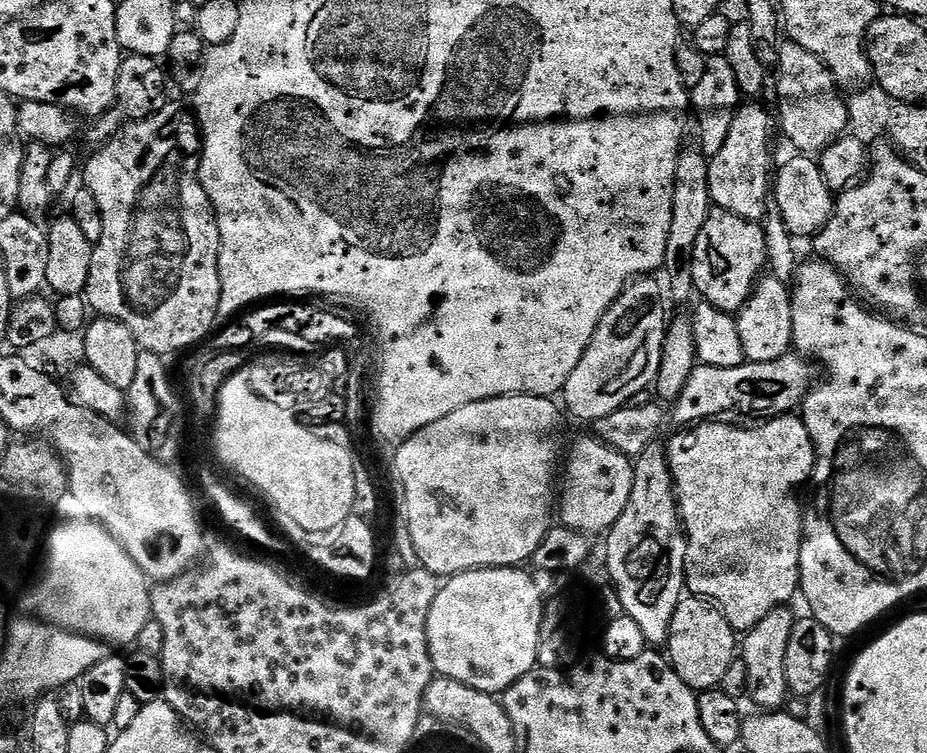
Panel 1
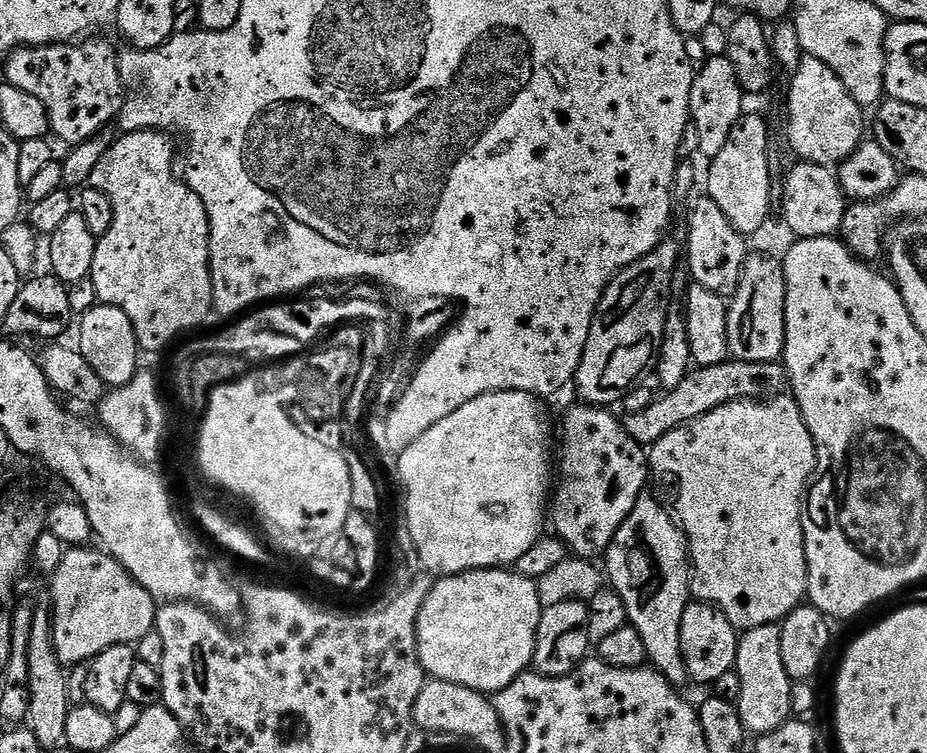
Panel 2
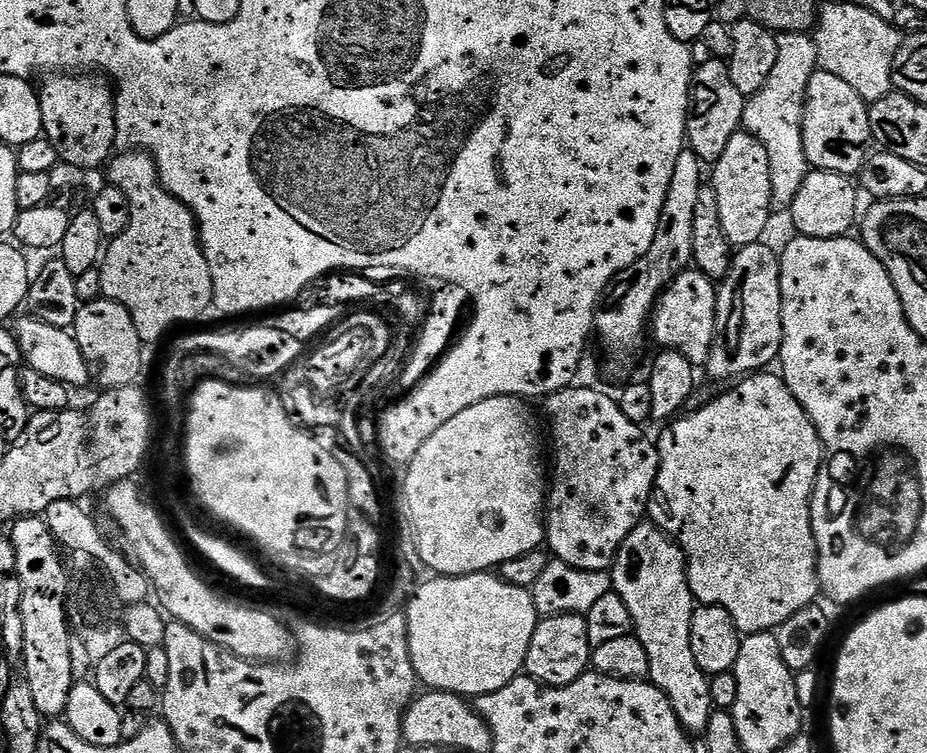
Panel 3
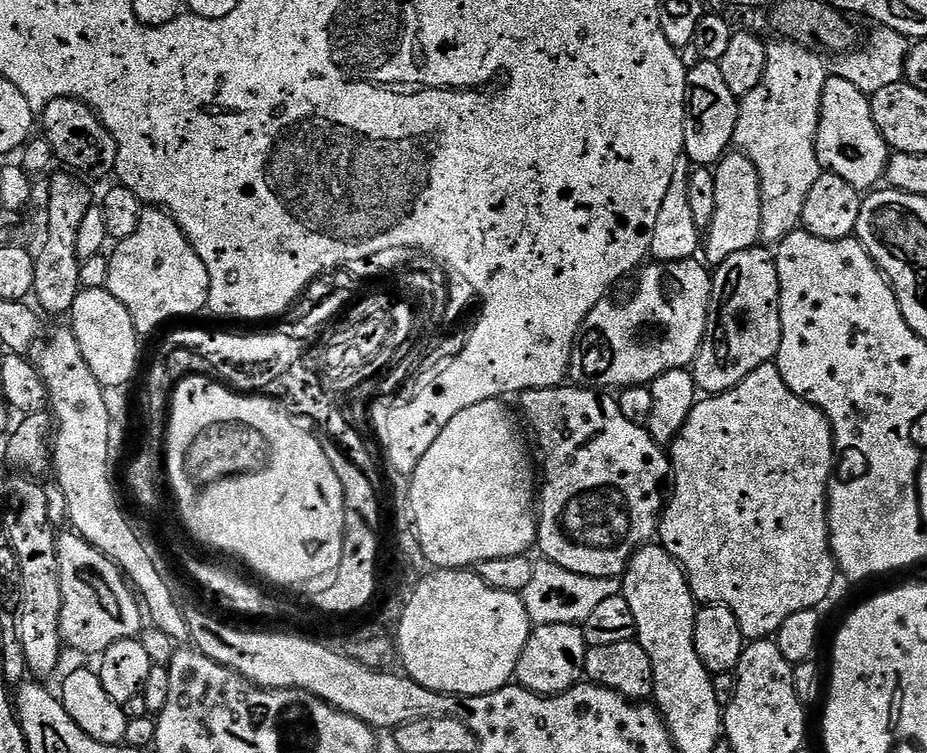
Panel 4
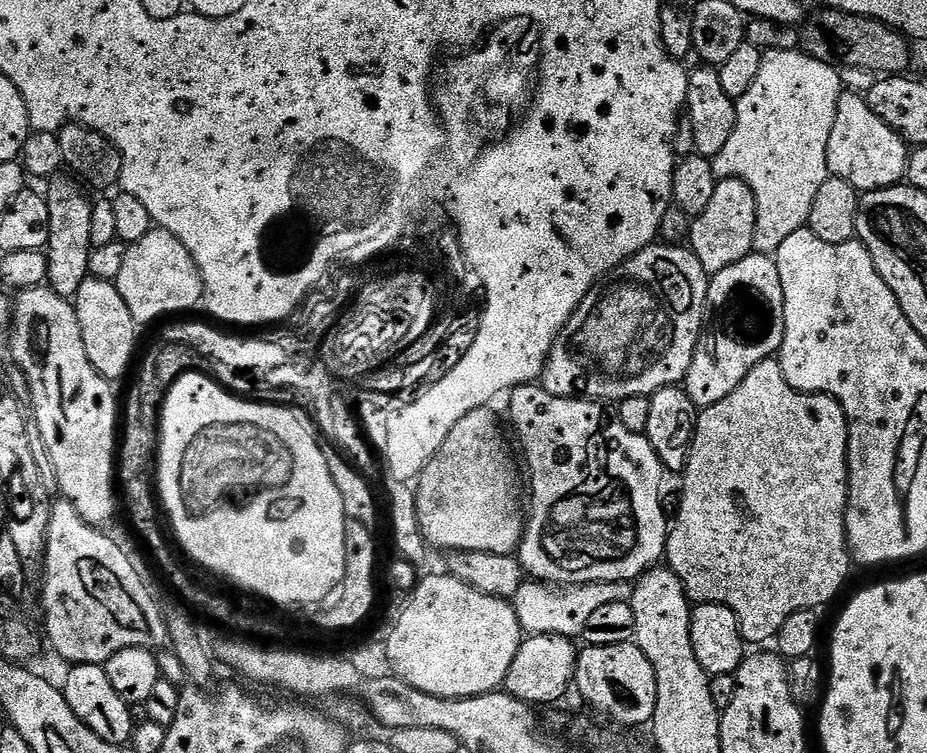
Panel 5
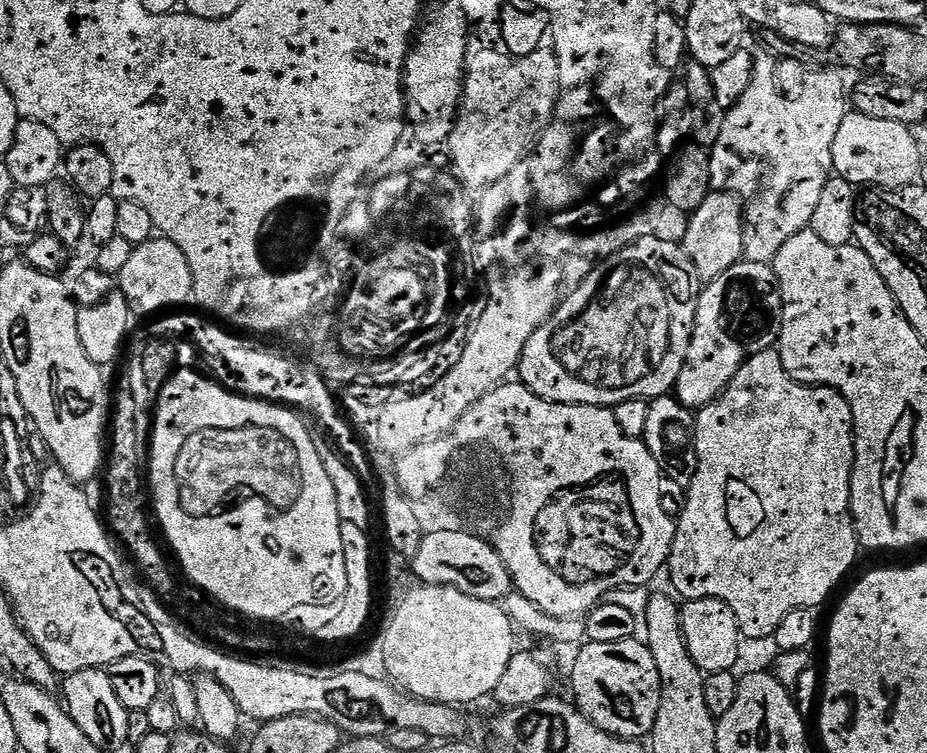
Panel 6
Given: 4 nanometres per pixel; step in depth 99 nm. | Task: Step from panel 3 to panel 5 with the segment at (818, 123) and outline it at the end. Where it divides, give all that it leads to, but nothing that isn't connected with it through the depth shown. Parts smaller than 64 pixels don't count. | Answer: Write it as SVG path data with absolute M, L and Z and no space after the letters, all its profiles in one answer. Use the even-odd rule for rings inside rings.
M850 91L841 95L828 143L828 170L831 175L845 180L860 194L879 188L893 188L907 177L909 155L910 148L904 137L870 110L863 95Z

